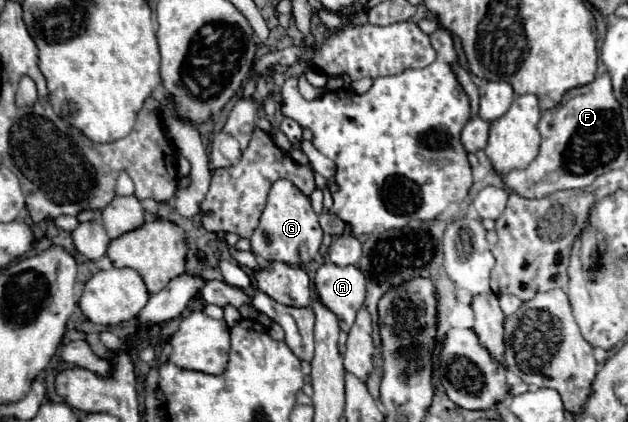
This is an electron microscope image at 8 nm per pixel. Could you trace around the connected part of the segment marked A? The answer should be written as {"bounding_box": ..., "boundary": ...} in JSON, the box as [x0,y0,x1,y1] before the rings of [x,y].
{"bounding_box":[314,263,366,333],"boundary":[[[324,263],[314,277],[318,301],[338,317],[340,329],[346,333],[354,325],[356,313],[364,303],[364,283],[366,279],[354,265],[338,267],[334,263]]]}

